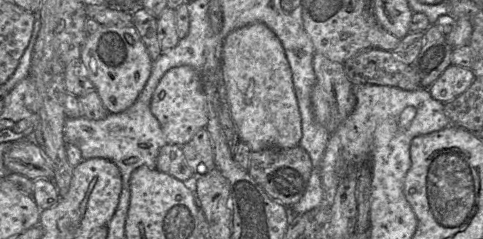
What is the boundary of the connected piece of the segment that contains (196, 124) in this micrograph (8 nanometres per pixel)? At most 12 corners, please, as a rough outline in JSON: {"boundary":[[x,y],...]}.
{"boundary":[[168,70],[150,108],[167,144],[208,123],[200,73]]}

